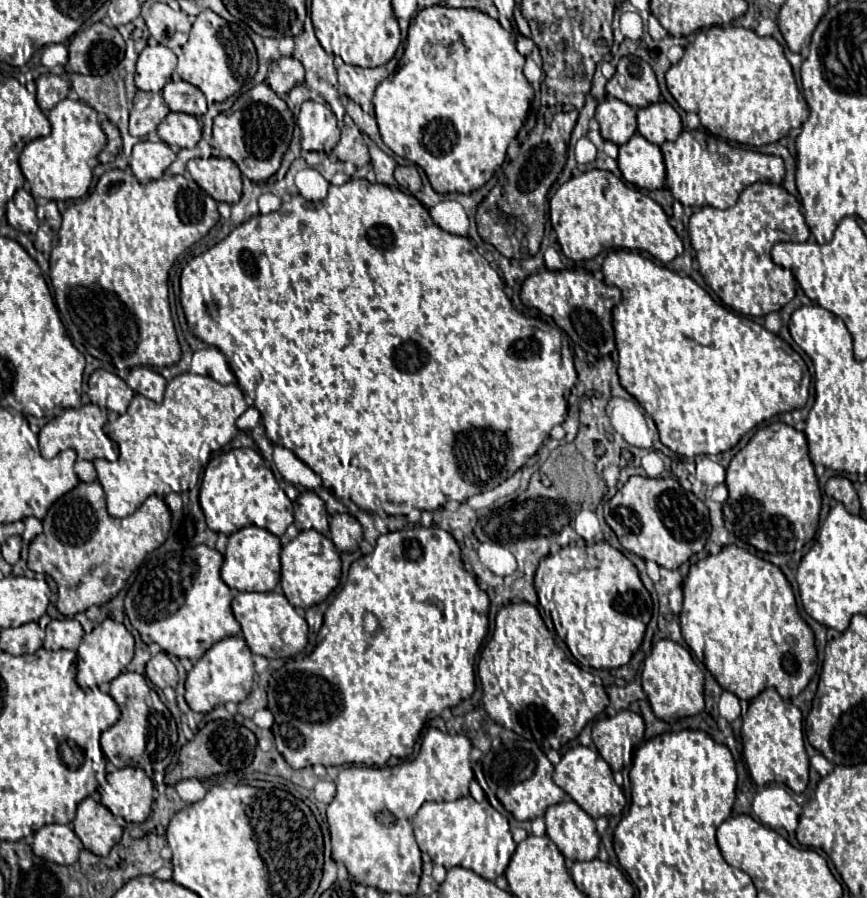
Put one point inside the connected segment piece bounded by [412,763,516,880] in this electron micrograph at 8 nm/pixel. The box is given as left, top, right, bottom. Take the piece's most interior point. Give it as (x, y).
(476, 835)

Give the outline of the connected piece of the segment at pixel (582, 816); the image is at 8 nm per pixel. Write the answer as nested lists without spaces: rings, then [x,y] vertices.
[[[564,800],[548,808],[546,834],[558,850],[570,860],[594,860],[600,848],[600,836],[594,820],[574,802]]]

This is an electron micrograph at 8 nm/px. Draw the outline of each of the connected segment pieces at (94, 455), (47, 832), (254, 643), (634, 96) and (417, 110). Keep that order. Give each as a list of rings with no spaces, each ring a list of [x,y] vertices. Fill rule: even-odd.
[[[90,378],[88,380],[88,396],[89,403],[84,406],[84,412],[82,410],[64,410],[60,416],[56,416],[52,422],[48,422],[40,434],[38,434],[38,440],[40,440],[40,452],[44,458],[54,458],[58,452],[66,450],[66,448],[72,448],[76,450],[78,454],[78,460],[96,460],[103,458],[108,461],[116,461],[118,459],[118,453],[114,449],[113,441],[106,435],[103,428],[108,420],[108,408],[106,408],[106,394],[104,390],[100,390],[98,386],[92,386],[90,388]]]
[[[48,824],[34,834],[32,850],[48,862],[74,864],[82,850],[82,842],[70,826]]]
[[[238,592],[232,600],[232,612],[254,654],[264,658],[288,658],[302,652],[308,644],[308,624],[282,592]]]
[[[622,58],[618,62],[616,74],[608,80],[606,90],[608,90],[610,96],[630,104],[632,108],[648,106],[652,102],[658,102],[658,98],[660,98],[658,80],[656,80],[650,64],[644,62],[644,60],[638,60],[638,58]],[[630,62],[640,66],[640,70],[642,70],[640,76],[632,76],[628,72]]]
[[[422,8],[408,28],[404,56],[398,68],[374,92],[375,118],[384,144],[394,154],[418,164],[426,172],[432,188],[440,194],[470,194],[478,190],[502,166],[506,148],[516,138],[528,114],[534,92],[522,68],[524,56],[516,50],[514,36],[498,20],[474,8]]]

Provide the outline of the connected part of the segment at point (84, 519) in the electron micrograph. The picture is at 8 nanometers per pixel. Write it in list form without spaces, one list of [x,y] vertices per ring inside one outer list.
[[[80,482],[50,506],[42,524],[42,534],[30,542],[28,568],[54,578],[58,586],[56,608],[74,618],[74,614],[86,612],[92,604],[102,606],[112,600],[146,554],[164,544],[170,530],[170,510],[164,498],[150,496],[134,514],[112,518],[106,510],[100,482]]]

